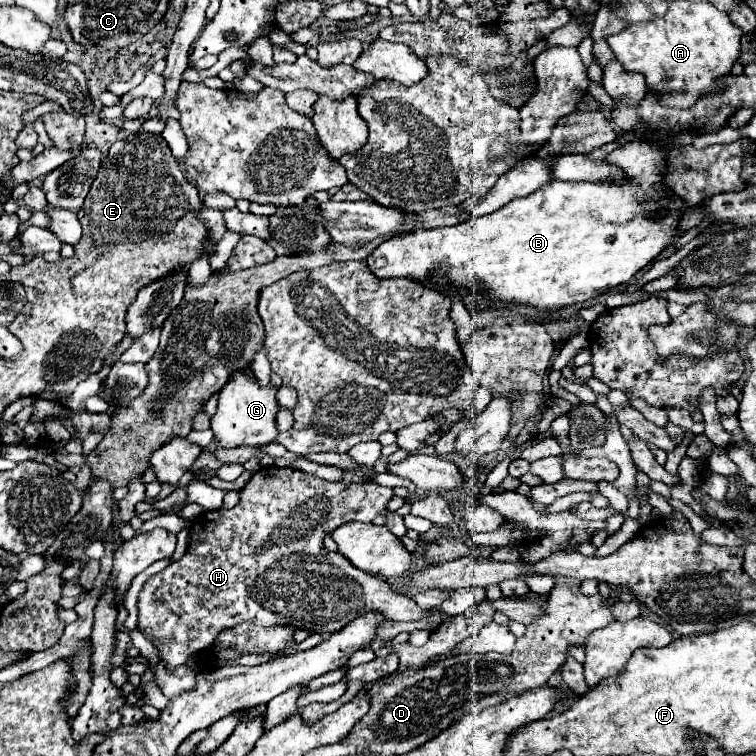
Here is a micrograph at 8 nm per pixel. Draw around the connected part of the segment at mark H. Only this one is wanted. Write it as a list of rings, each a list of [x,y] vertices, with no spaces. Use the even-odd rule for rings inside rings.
[[[279,466],[257,470],[239,492],[239,504],[229,510],[222,508],[205,512],[201,520],[203,528],[199,528],[199,518],[195,518],[185,556],[171,562],[165,570],[145,582],[137,602],[137,628],[157,646],[165,666],[175,670],[175,666],[187,664],[189,656],[209,648],[221,630],[233,628],[241,622],[251,622],[265,628],[291,624],[295,628],[307,628],[319,634],[333,634],[369,610],[381,610],[385,618],[403,622],[413,622],[433,614],[437,608],[417,606],[413,598],[391,590],[389,582],[365,574],[347,558],[341,554],[331,554],[323,546],[323,538],[337,526],[351,520],[371,522],[377,514],[387,510],[387,502],[393,496],[393,488],[379,486],[375,482],[327,482],[301,470]]]

